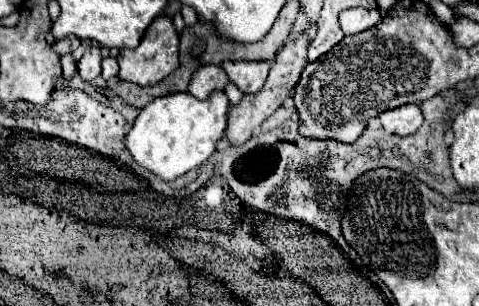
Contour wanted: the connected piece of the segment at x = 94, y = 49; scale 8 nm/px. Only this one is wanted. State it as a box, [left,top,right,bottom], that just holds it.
[77,44,101,82]

